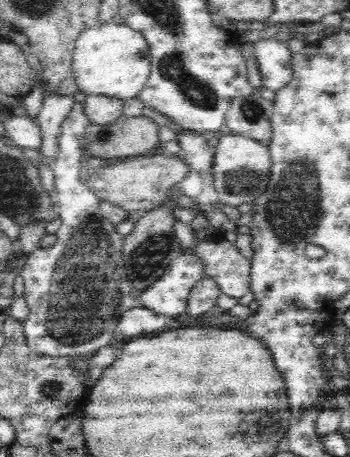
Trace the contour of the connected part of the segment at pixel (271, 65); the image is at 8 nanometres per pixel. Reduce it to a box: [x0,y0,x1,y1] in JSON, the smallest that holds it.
[253,39,292,92]

